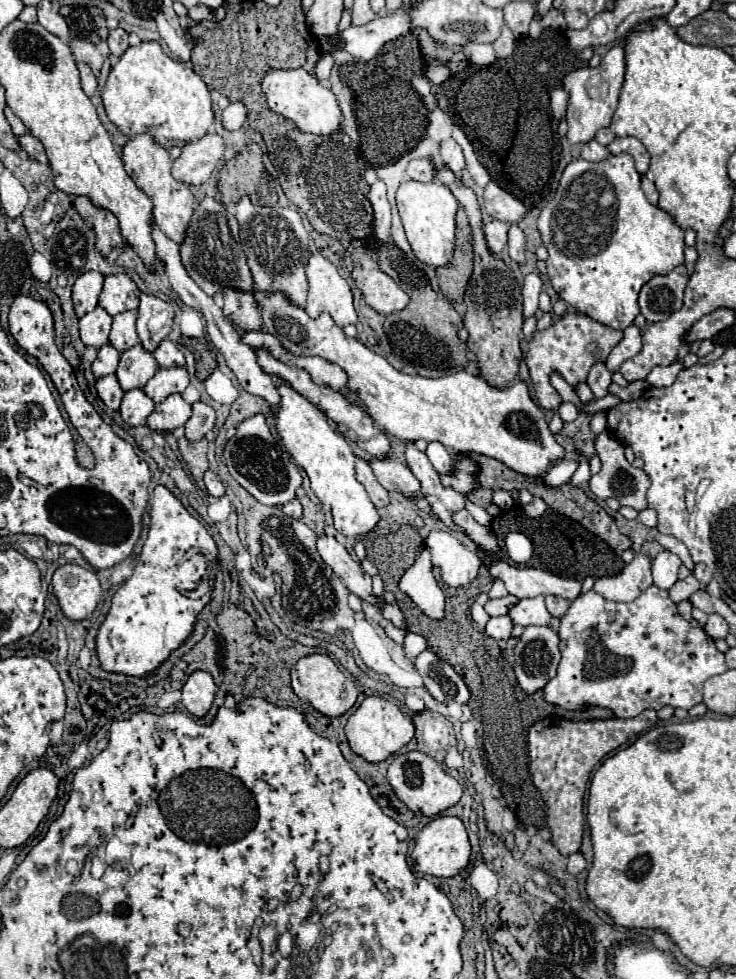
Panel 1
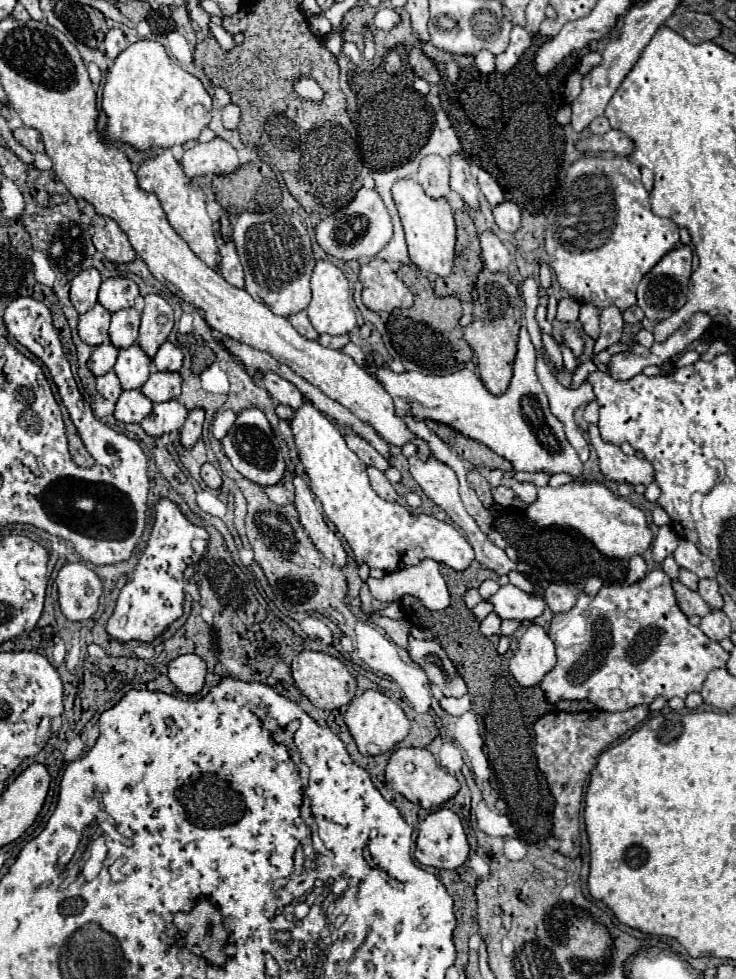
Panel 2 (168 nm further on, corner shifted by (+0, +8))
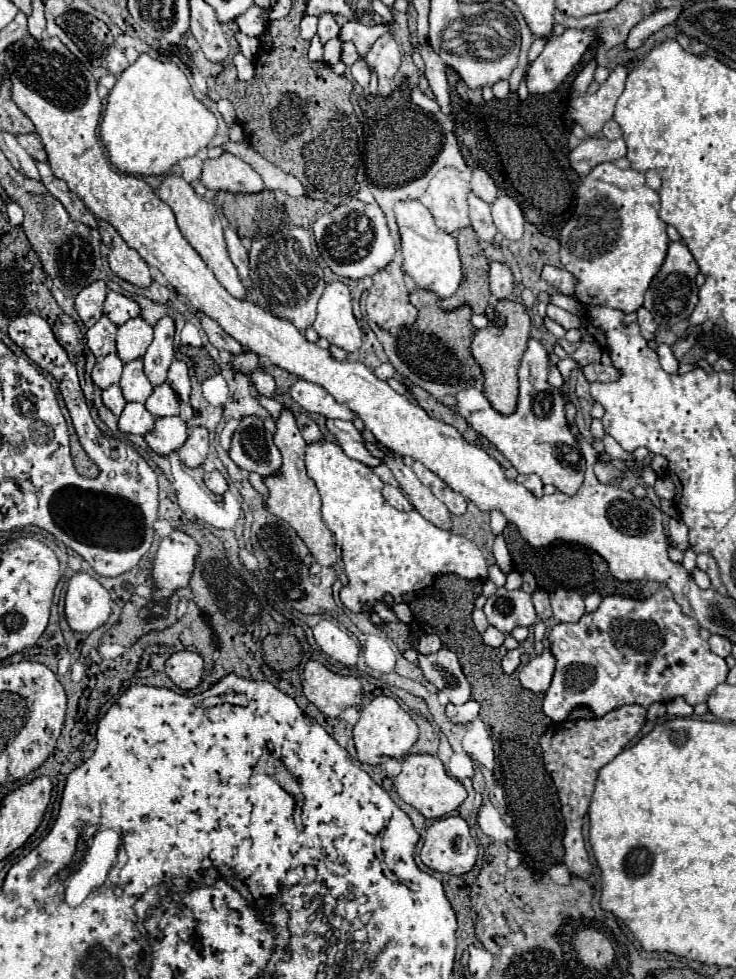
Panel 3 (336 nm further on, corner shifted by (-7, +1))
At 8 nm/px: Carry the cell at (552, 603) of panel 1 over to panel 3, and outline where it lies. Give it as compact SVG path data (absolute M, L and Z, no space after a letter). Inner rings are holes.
M557 589L551 595L551 607L553 607L553 617L559 623L575 623L581 619L581 615L585 613L585 605L583 605L583 597L575 591L567 591L567 589Z

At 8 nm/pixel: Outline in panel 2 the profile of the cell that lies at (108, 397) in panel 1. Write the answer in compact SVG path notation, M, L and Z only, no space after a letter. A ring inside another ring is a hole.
M108 372L108 374L100 376L96 380L96 384L98 384L98 394L104 396L108 402L116 404L116 400L120 398L120 392L122 392L122 386L118 382L118 376L114 372Z

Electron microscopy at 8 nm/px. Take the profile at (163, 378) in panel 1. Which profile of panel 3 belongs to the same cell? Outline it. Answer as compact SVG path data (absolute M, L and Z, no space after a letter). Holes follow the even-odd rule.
M169 383L157 385L145 403L147 411L155 417L169 417L179 415L179 397L171 389Z

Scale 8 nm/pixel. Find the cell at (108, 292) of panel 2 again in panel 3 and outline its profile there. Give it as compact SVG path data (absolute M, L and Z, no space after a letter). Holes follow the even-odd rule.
M109 291L107 293L107 299L105 299L105 305L103 305L103 313L115 323L115 325L123 325L125 321L137 317L141 313L141 307L137 301L121 295L121 293L115 293L115 291Z

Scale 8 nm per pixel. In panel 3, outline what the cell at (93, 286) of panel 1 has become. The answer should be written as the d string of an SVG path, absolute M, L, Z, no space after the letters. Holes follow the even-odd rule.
M95 281L87 285L77 297L75 297L75 309L85 323L85 327L91 327L97 323L97 319L103 315L103 301L107 295L107 285L103 281Z

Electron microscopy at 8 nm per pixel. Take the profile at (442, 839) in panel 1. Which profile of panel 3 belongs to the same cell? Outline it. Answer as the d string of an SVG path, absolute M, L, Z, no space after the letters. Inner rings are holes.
M443 817L437 819L425 833L425 843L419 853L421 861L439 873L449 873L449 875L465 875L473 869L475 859L477 859L477 843L473 841L469 833L469 825L461 817Z

